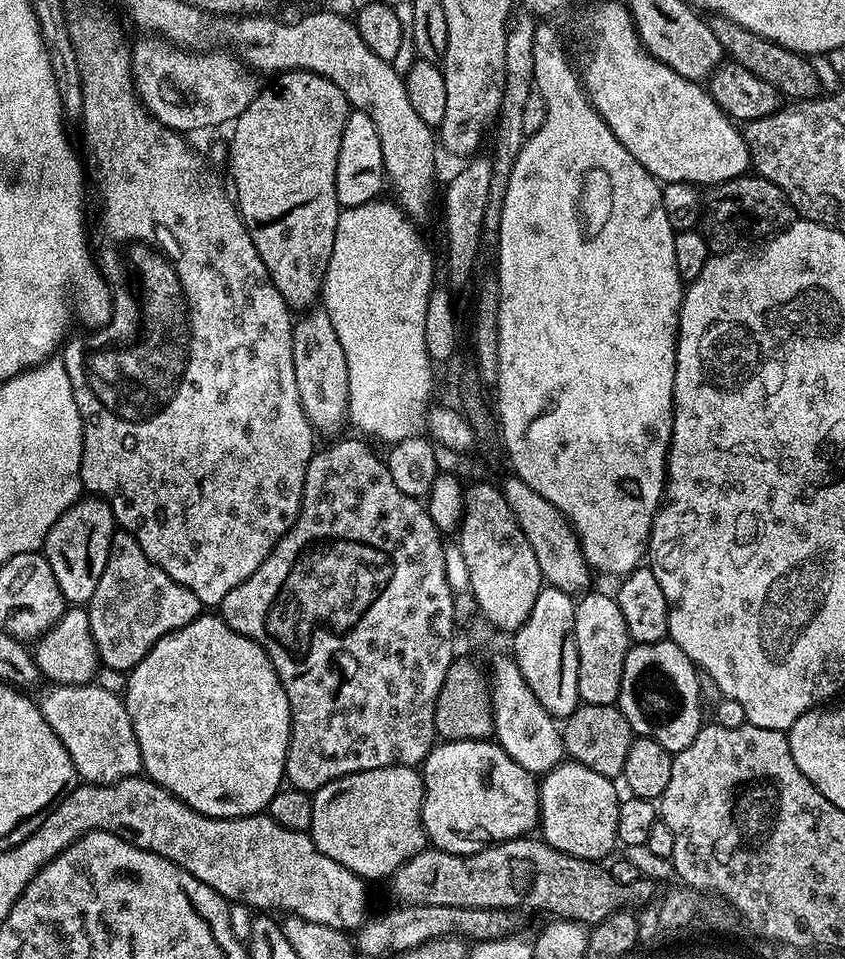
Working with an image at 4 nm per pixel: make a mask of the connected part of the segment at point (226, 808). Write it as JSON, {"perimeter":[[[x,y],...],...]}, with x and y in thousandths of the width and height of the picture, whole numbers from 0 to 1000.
{"perimeter":[[[238,640],[230,649],[215,653],[215,657],[193,663],[186,672],[163,690],[163,694],[150,702],[151,723],[146,723],[144,729],[151,738],[151,743],[159,757],[159,765],[163,770],[163,778],[168,786],[169,808],[192,820],[201,828],[208,830],[222,842],[239,849],[253,852],[285,852],[311,848],[324,828],[331,825],[338,810],[338,786],[346,764],[346,741],[338,728],[338,719],[320,690],[320,686],[310,678],[308,672],[302,672],[296,665],[282,661],[259,640]]]}

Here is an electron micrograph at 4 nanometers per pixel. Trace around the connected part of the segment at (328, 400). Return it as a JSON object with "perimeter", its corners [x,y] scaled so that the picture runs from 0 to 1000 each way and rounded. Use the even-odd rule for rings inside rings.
{"perimeter":[[[374,319],[361,324],[360,330],[346,340],[346,368],[348,369],[348,394],[353,398],[353,415],[357,419],[357,428],[370,447],[388,457],[398,457],[409,446],[412,437],[412,387],[409,386],[409,369],[405,365],[405,357],[400,357],[400,348],[395,348],[395,336],[391,336],[391,327],[382,320]]]}

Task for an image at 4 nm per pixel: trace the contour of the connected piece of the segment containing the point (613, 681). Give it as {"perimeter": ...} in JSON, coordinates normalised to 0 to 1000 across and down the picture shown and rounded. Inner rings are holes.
{"perimeter":[[[692,616],[682,626],[679,636],[679,669],[684,674],[684,724],[692,734],[717,736],[729,734],[734,728],[736,715],[736,694],[741,694],[741,682],[746,675],[741,644],[736,644],[736,636],[731,632],[728,620],[715,617]]]}

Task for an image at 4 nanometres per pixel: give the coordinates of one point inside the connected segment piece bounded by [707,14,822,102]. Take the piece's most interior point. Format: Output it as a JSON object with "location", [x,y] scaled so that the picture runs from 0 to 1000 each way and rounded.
{"location":[937,78]}

